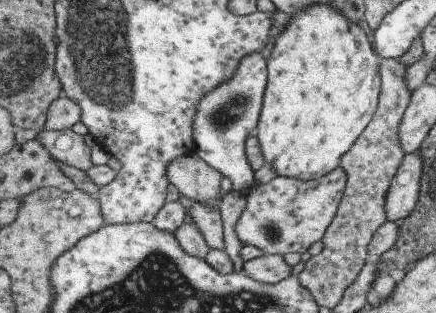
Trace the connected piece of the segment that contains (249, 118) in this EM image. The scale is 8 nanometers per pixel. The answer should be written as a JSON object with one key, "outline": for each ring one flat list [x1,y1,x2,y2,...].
{"outline":[[254,52,241,59,237,73,229,82,222,82,221,86,209,91,197,105,197,117,193,123,195,151,206,163,228,176,232,180,233,191,238,193,245,194,258,184,255,169,247,156,247,141,257,131,268,82,267,59,261,52]]}

